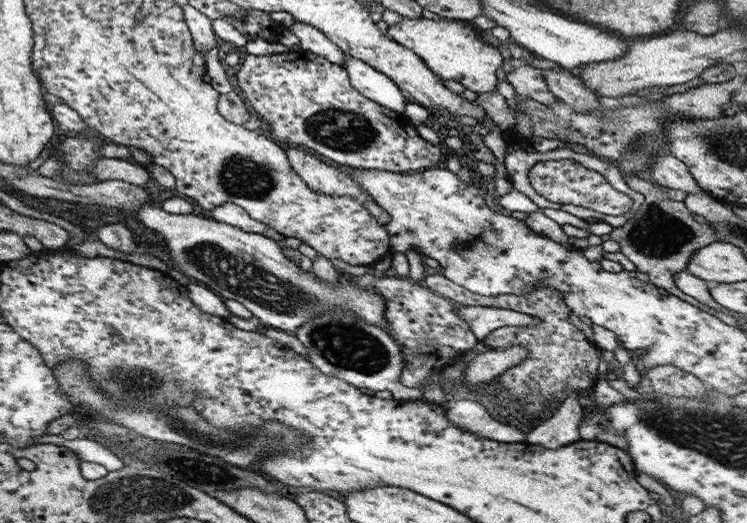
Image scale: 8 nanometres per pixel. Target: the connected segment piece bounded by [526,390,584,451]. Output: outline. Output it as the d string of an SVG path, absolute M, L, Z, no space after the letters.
M567 390L557 404L553 416L526 435L526 443L553 451L578 442L578 427L582 420L583 407L578 394Z

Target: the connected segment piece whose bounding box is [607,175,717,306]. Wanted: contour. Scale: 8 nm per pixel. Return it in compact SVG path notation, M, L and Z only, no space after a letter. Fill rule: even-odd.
M623 175L623 180L629 188L643 195L644 199L638 211L622 226L613 227L613 230L607 234L607 238L617 242L618 251L633 263L634 270L645 274L649 282L695 306L697 302L693 298L677 290L673 284L673 274L685 270L687 261L695 250L717 241L713 228L699 216L687 210L683 201L669 199L666 193L657 189L650 179Z

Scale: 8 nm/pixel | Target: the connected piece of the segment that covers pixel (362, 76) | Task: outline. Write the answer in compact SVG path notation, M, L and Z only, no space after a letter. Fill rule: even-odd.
M346 55L343 60L345 73L348 75L350 85L359 94L376 102L379 106L403 113L405 106L404 94L383 74L366 66L365 62Z

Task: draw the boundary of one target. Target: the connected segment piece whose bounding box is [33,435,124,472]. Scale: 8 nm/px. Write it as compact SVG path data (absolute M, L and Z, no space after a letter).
M47 435L45 437L40 437L39 439L35 438L33 444L37 445L38 441L39 443L65 446L68 450L75 452L75 455L79 457L79 462L85 461L97 463L105 467L105 470L108 472L116 472L122 470L121 468L124 467L120 458L110 451L107 451L107 448L102 448L100 445L97 445L94 440L76 439L65 441L64 439L61 439L60 436Z

